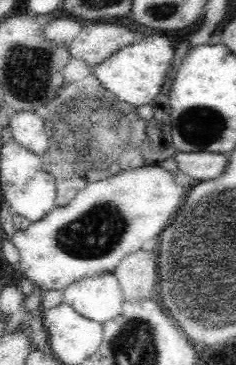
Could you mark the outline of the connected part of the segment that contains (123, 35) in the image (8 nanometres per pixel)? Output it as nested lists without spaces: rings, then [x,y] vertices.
[[[91,22],[72,40],[69,51],[74,58],[85,59],[88,66],[97,66],[116,50],[137,42],[138,33],[121,23]]]

